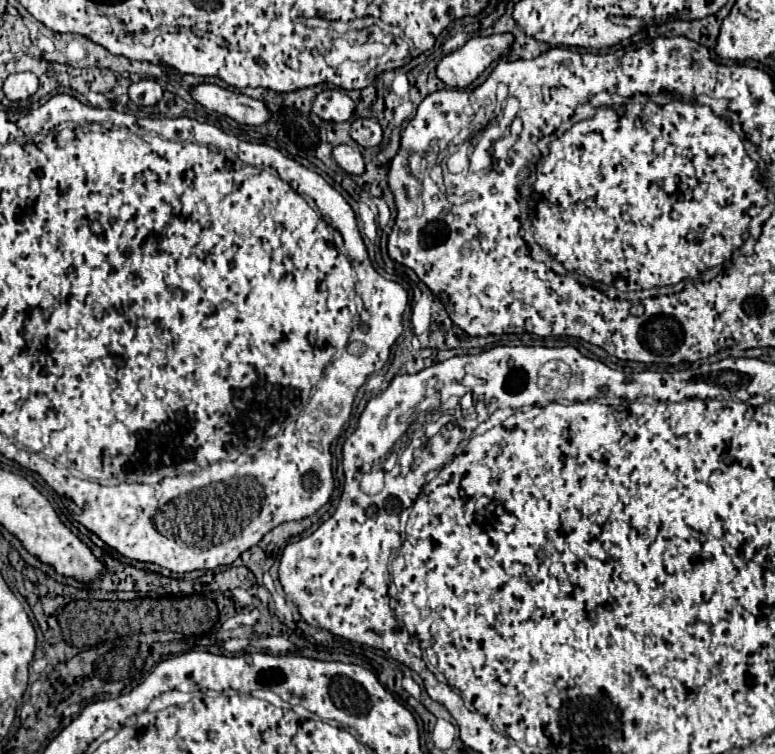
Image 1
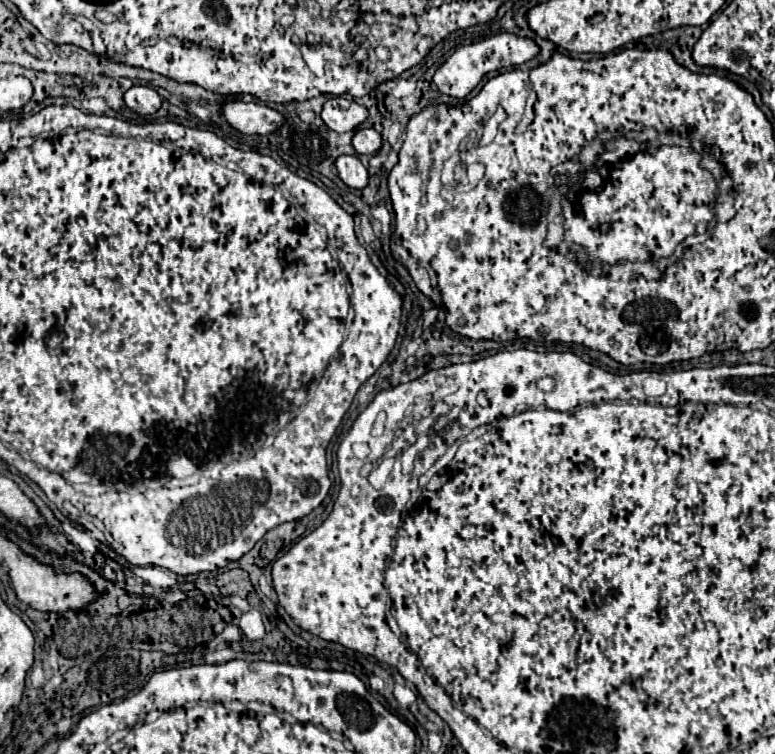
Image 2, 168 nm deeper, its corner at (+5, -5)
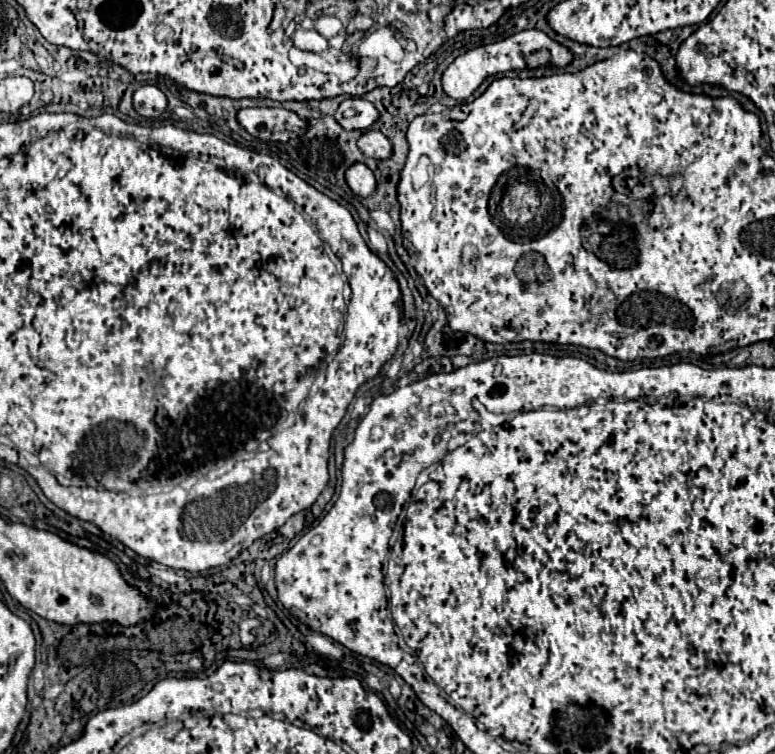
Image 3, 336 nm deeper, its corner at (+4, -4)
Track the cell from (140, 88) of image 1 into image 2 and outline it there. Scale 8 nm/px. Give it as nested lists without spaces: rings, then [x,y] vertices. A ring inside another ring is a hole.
[[[136,84],[132,86],[126,94],[124,94],[124,100],[126,100],[126,106],[138,114],[154,114],[160,104],[162,104],[162,98],[158,96],[158,92],[152,88],[152,86],[142,86],[142,84]]]

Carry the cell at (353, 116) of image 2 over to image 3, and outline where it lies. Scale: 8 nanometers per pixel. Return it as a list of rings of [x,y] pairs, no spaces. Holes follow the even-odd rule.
[[[347,99],[339,105],[337,121],[345,129],[369,129],[379,119],[379,111],[367,99]]]

